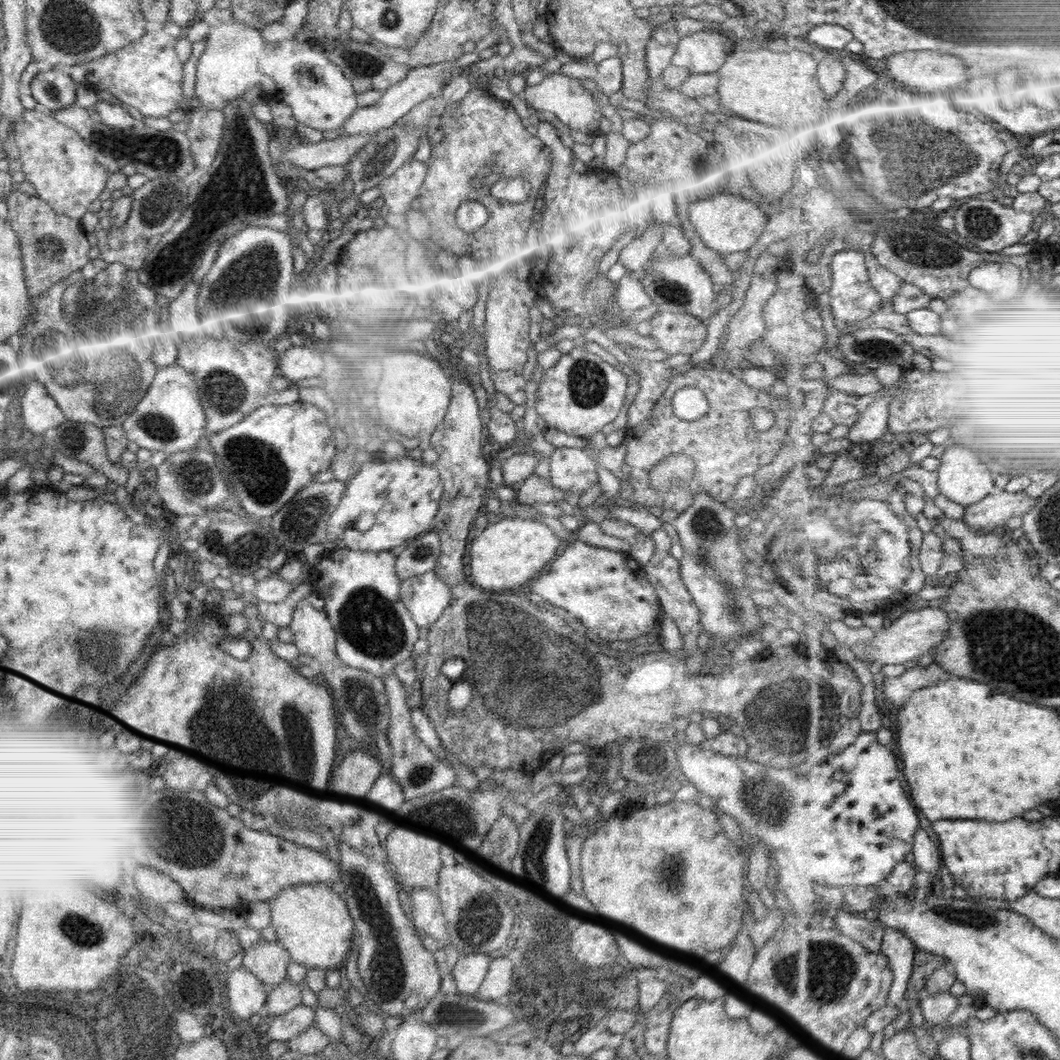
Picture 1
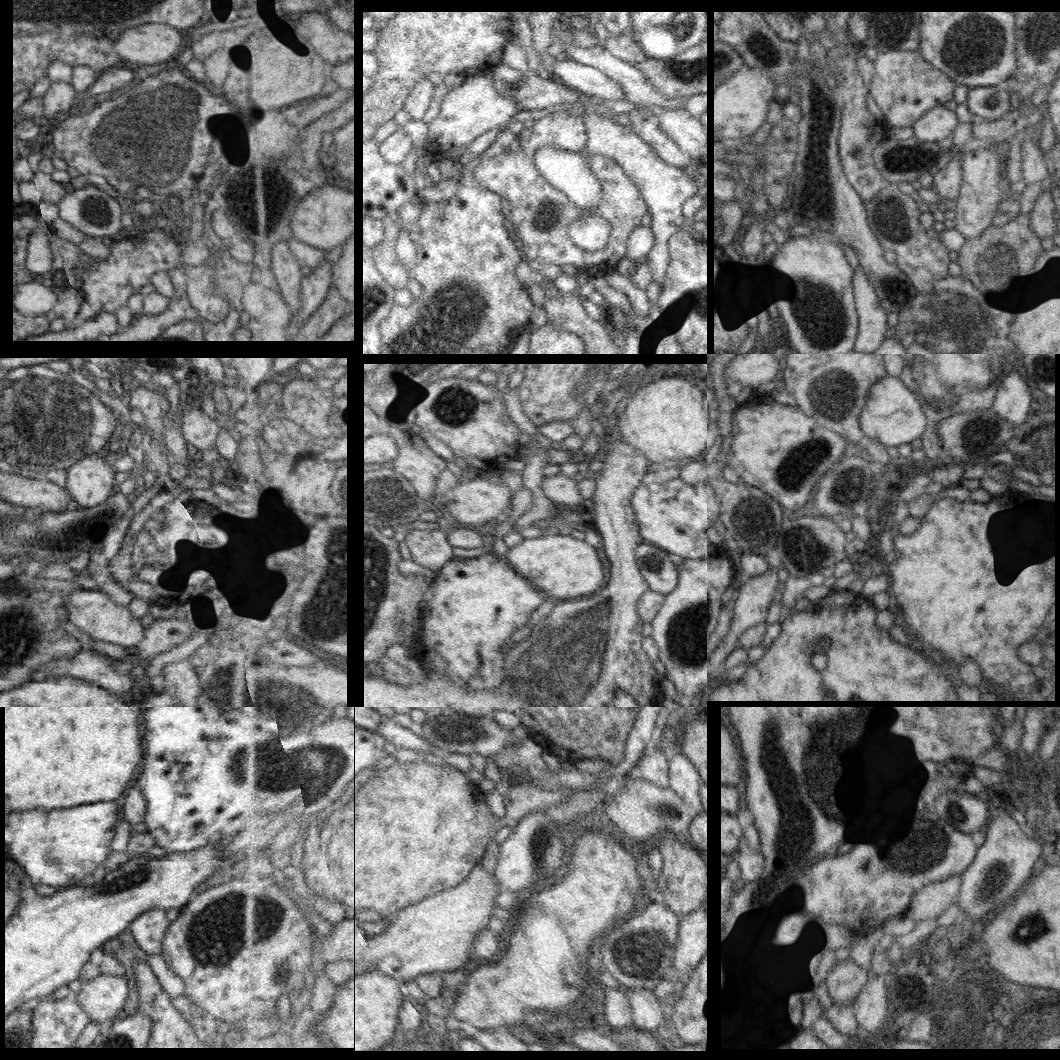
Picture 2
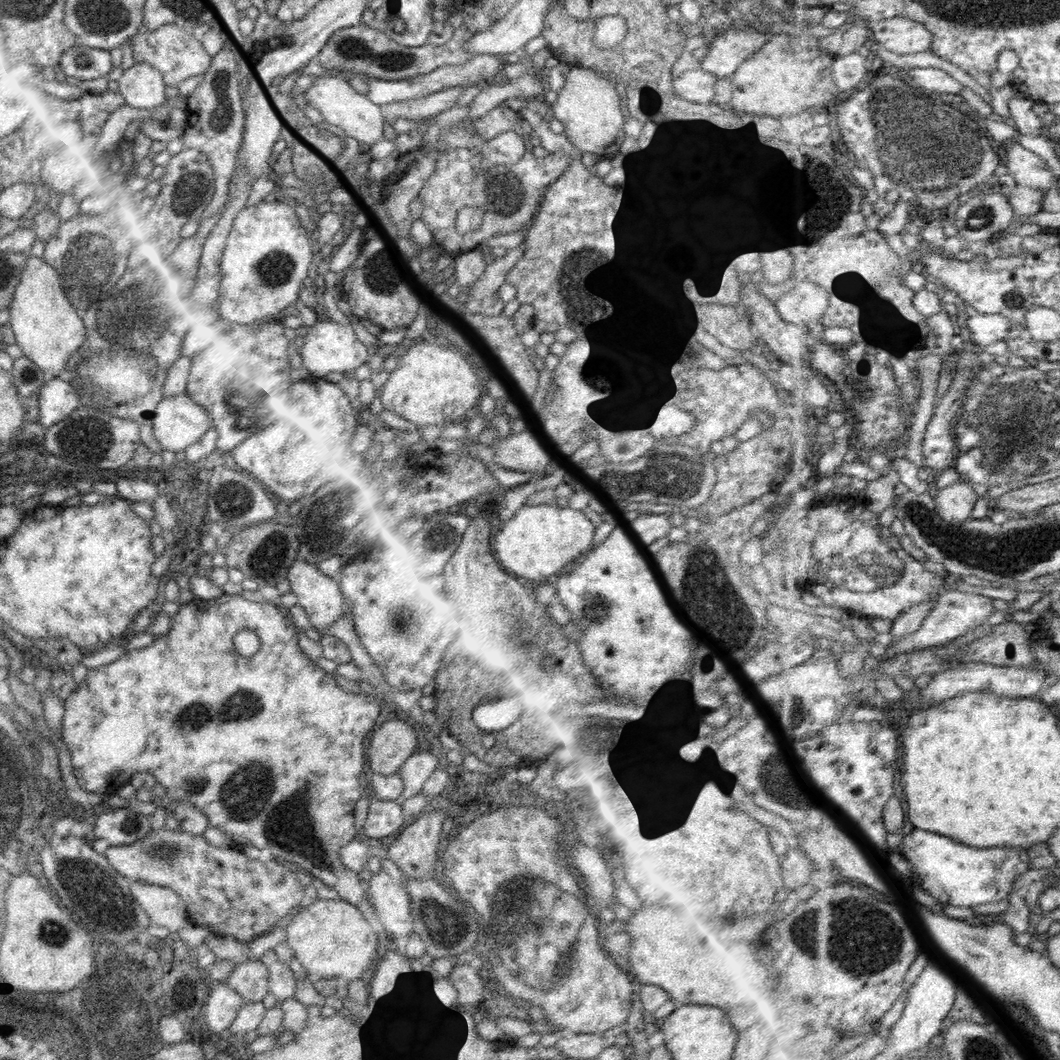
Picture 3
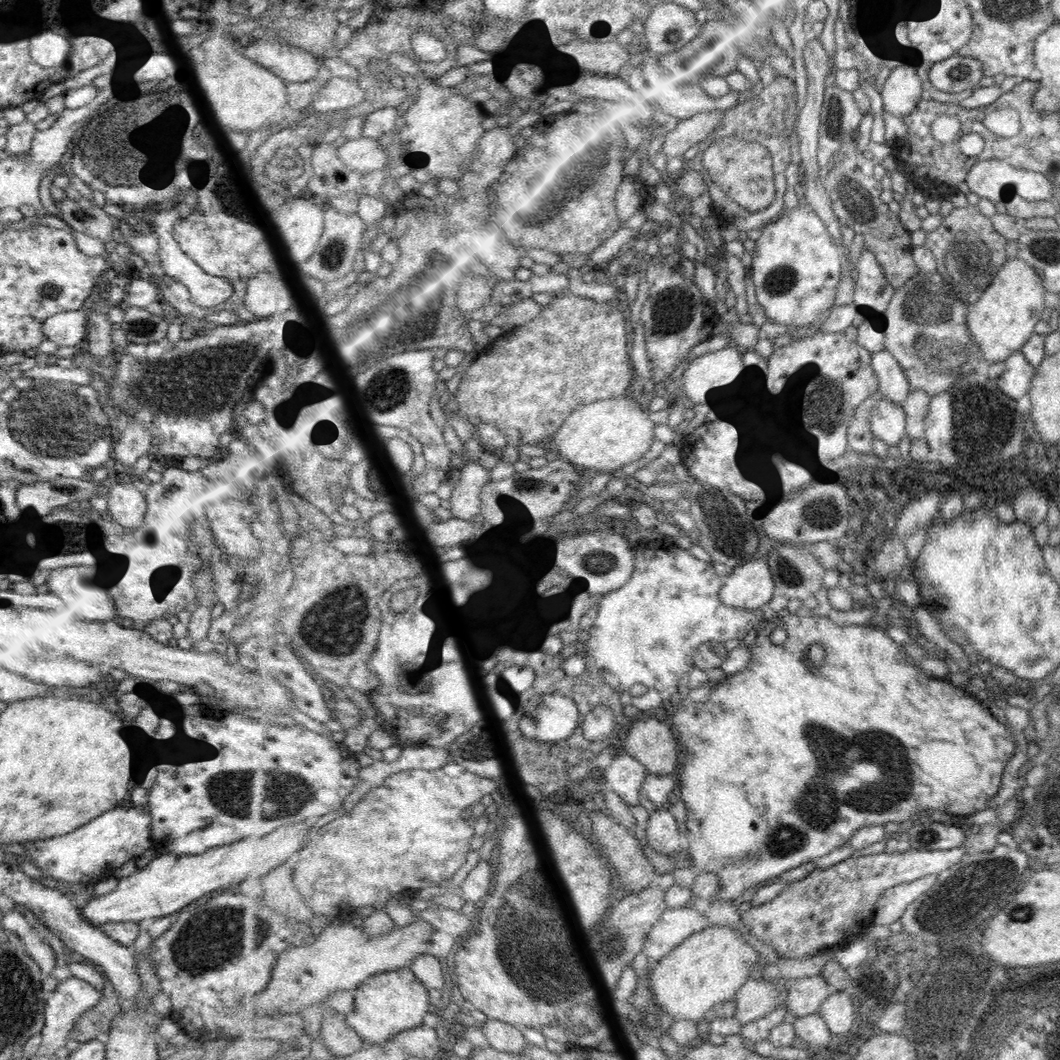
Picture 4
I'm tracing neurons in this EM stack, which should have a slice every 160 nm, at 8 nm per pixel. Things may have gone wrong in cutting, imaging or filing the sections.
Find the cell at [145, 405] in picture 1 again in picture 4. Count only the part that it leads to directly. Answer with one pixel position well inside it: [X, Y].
[888, 421]

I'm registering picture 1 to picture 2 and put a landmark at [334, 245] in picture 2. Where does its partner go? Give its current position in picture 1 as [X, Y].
[711, 249]

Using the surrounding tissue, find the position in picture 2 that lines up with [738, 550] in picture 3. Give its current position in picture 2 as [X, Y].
[307, 556]

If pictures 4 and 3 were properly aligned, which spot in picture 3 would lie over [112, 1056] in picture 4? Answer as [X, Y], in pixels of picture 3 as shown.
[953, 1046]

